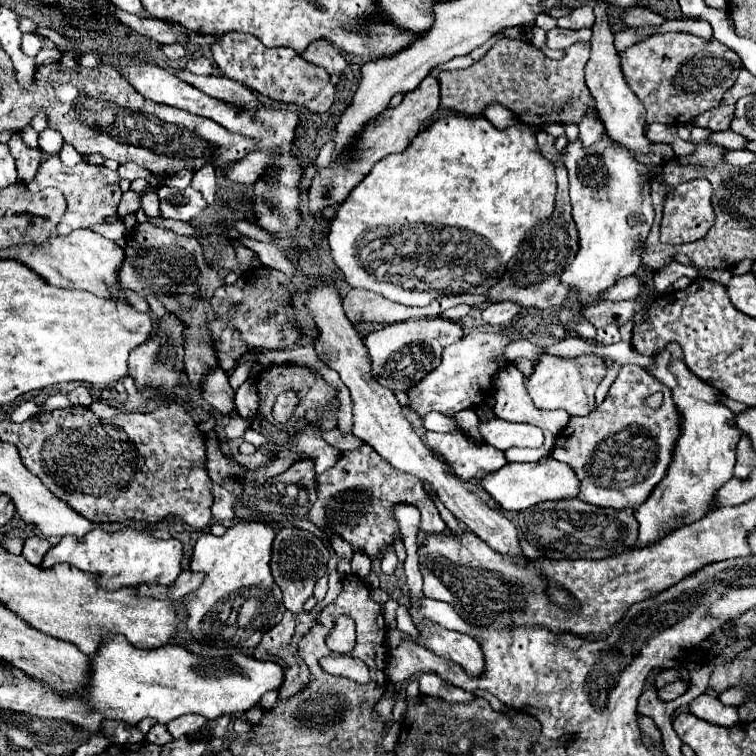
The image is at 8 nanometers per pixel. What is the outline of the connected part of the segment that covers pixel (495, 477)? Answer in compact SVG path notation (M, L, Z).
M543 457L535 463L507 463L499 471L487 473L479 479L481 489L485 489L501 509L505 511L523 511L541 501L553 499L571 499L579 491L579 479L573 469L565 463L559 463L551 457Z

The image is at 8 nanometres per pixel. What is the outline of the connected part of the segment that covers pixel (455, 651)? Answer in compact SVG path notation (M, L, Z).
M421 619L419 623L415 623L415 629L419 631L417 637L411 637L409 633L401 633L399 629L389 629L387 631L389 645L397 647L403 639L409 639L429 649L431 653L461 665L469 675L481 675L481 669L485 667L485 659L479 643L473 637L461 635L457 631L449 631L429 619Z

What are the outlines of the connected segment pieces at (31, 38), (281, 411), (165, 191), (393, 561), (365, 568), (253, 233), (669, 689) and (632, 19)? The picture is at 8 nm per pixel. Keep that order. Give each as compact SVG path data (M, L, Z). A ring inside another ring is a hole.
M25 33L21 39L21 50L31 56L35 57L43 47L41 39L35 33Z
M285 391L277 397L275 405L273 405L273 417L277 423L287 423L291 419L291 415L295 413L297 407L297 393L295 391Z
M161 185L157 195L161 201L161 213L167 219L189 221L207 209L207 201L203 199L201 191L197 191L193 187L175 189L175 187Z
M389 547L388 549L385 549L385 553L383 553L381 569L383 569L383 573L391 575L391 573L395 571L395 567L397 567L397 555L395 555L395 549L393 547Z
M353 551L353 559L351 559L351 571L355 575L359 575L361 579L365 579L371 571L371 557L363 557L361 551Z
M241 220L233 224L234 228L241 234L252 239L257 239L263 242L273 243L273 237L264 229L261 229L256 224L248 223L248 221Z
M675 681L675 683L671 683L671 685L665 685L663 689L659 689L657 693L659 693L659 699L661 701L673 701L673 699L677 699L679 695L683 695L687 689L689 689L689 681Z
M631 7L625 11L625 23L629 27L651 27L651 25L661 25L665 19L657 13L653 13L647 7Z

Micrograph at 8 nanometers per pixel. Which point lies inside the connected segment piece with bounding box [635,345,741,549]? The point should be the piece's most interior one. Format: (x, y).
(704, 457)

